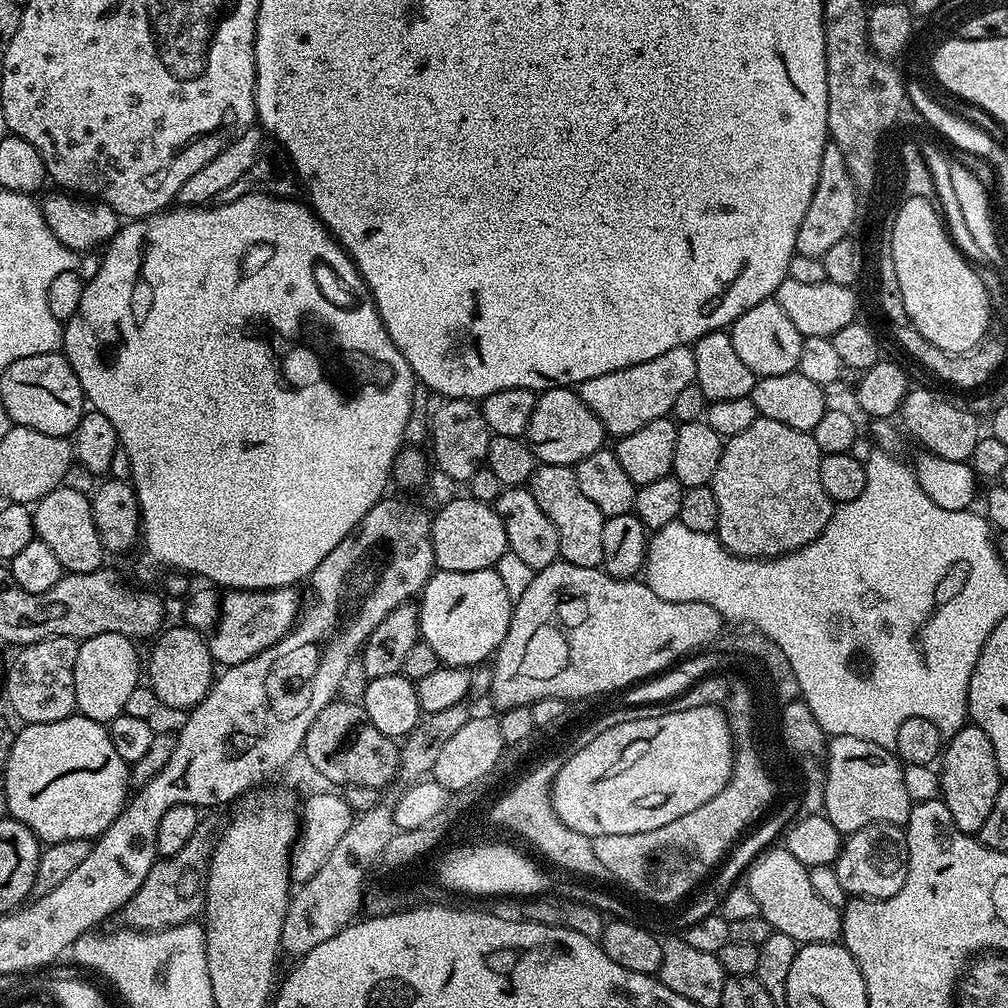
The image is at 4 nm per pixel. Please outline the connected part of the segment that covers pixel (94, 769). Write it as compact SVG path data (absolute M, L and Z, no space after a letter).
M73 714L58 722L24 724L21 729L16 732L10 758L2 769L8 816L25 824L45 845L99 838L118 818L130 796L130 765L114 750L107 727Z

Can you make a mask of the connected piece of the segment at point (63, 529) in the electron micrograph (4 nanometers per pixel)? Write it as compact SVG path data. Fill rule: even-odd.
M63 486L54 489L46 498L36 501L32 508L36 539L46 542L58 557L58 562L68 574L90 574L105 567L106 549L100 541L98 526L94 526L91 499L78 490Z

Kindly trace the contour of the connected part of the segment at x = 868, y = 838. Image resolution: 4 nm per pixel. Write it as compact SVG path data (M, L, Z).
M876 824L863 827L862 830L851 833L840 846L840 853L834 865L838 874L838 882L842 882L842 890L846 890L849 897L863 898L865 900L885 900L898 890L902 890L902 882L906 882L908 873L908 845L900 844L880 844L878 836L882 832L881 827Z

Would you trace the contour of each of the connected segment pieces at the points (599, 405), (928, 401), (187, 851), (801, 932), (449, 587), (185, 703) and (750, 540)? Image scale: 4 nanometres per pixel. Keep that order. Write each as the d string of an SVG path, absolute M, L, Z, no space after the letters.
M685 346L666 350L666 354L658 354L658 358L650 358L650 362L642 362L638 366L598 374L598 378L582 382L578 391L582 402L586 402L586 406L590 406L590 410L602 422L605 433L609 437L619 438L634 434L634 430L646 426L646 422L654 422L654 418L668 416L678 394L695 382L694 354L691 347Z
M913 387L906 394L904 404L898 413L899 419L904 419L903 427L921 444L921 449L936 455L938 458L949 459L950 462L971 461L974 446L978 446L982 435L981 422L978 416L969 410L964 410L962 403L951 404L924 388Z
M201 822L198 830L190 834L190 842L178 850L178 854L157 859L152 865L146 882L138 886L138 894L130 898L122 909L122 917L129 929L158 932L162 928L173 928L179 924L193 923L204 910L204 889L208 861L212 859L214 832L208 822Z
M769 846L748 865L746 883L758 901L760 916L770 922L773 932L781 932L801 944L831 944L842 936L841 909L830 906L812 889L808 868L783 846Z
M496 568L474 570L473 572L441 572L433 571L424 585L418 600L420 609L420 635L438 654L441 665L449 668L468 668L472 664L480 664L491 657L499 648L502 638L506 638L506 630L510 626L510 618L514 607L513 593L508 593L508 584L499 576Z
M168 626L155 637L154 643L152 653L146 656L146 680L161 705L165 709L196 708L206 698L214 679L214 661L206 642L192 628Z
M760 416L742 433L727 437L710 485L714 498L718 498L715 535L724 549L745 558L775 558L797 552L814 542L814 538L822 534L826 522L830 522L834 511L833 500L826 490L822 490L821 455L811 432L794 430L794 426L774 422L774 418L765 416Z

